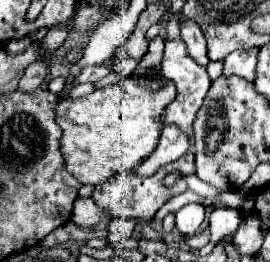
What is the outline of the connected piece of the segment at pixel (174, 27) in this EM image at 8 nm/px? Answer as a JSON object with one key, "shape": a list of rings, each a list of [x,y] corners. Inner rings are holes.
{"shape":[[[170,17],[170,23],[166,23],[166,49],[164,49],[164,59],[162,59],[162,75],[168,77],[168,79],[174,79],[176,89],[178,89],[176,99],[166,107],[166,113],[162,115],[162,123],[164,125],[176,123],[182,131],[186,131],[188,135],[192,135],[194,115],[200,109],[200,105],[202,105],[202,101],[206,97],[206,91],[208,91],[208,87],[210,87],[212,81],[210,81],[208,73],[206,73],[206,67],[198,65],[194,59],[188,57],[186,45],[184,45],[184,41],[180,37],[178,17]]]}

